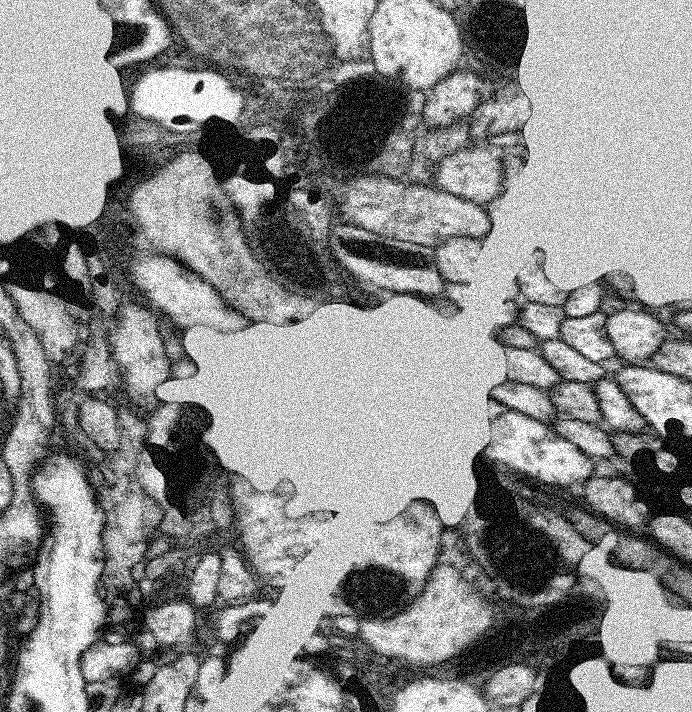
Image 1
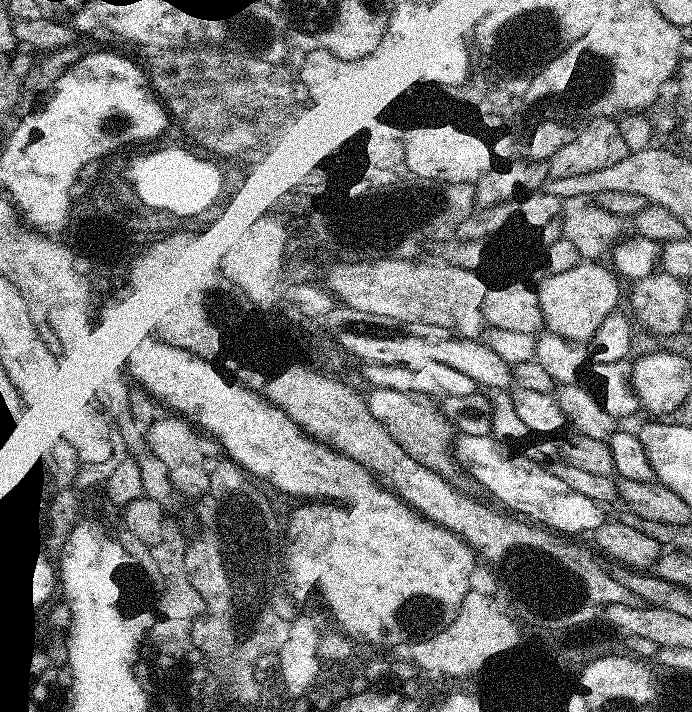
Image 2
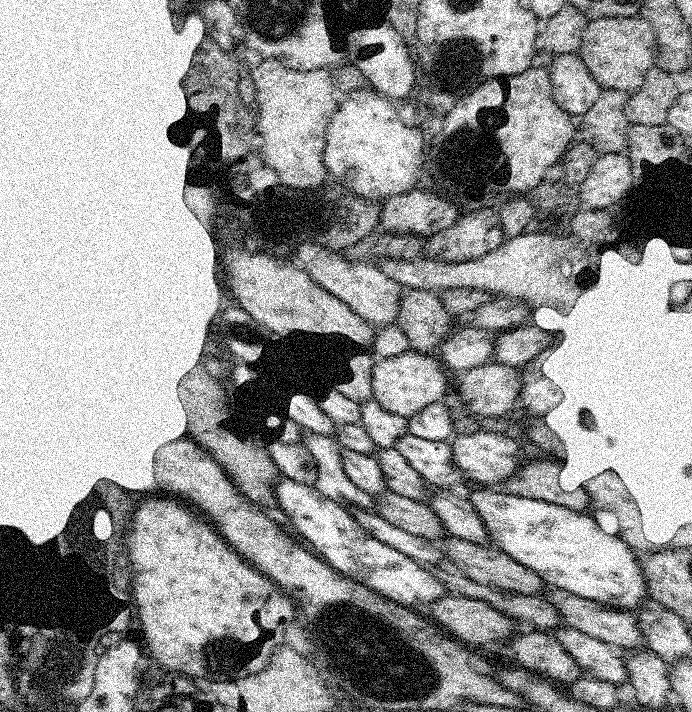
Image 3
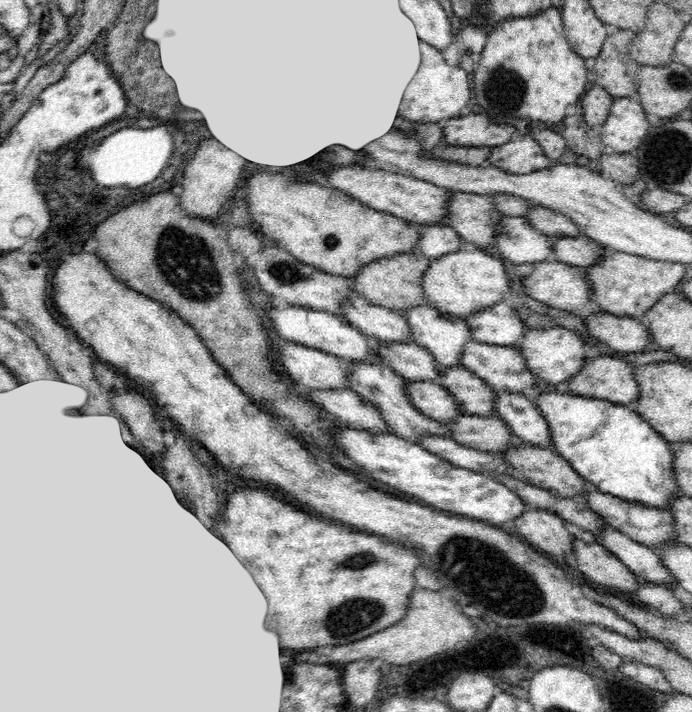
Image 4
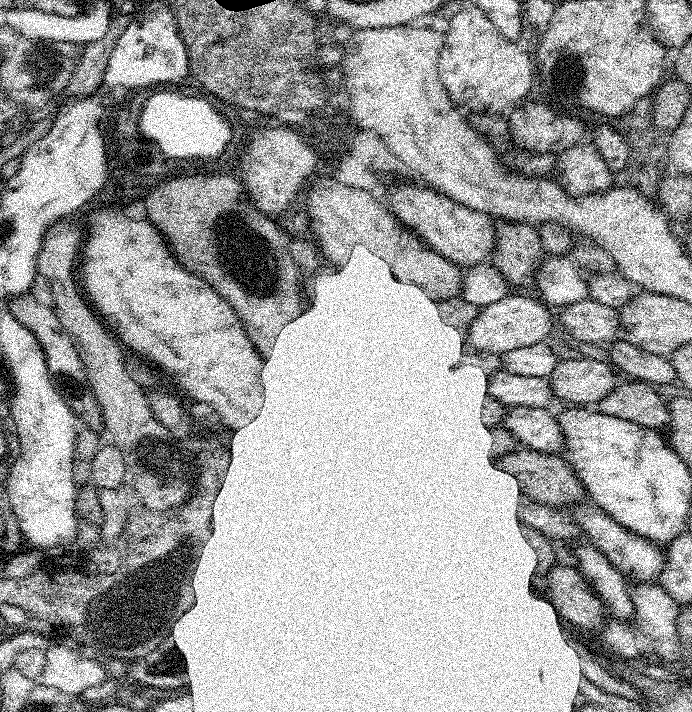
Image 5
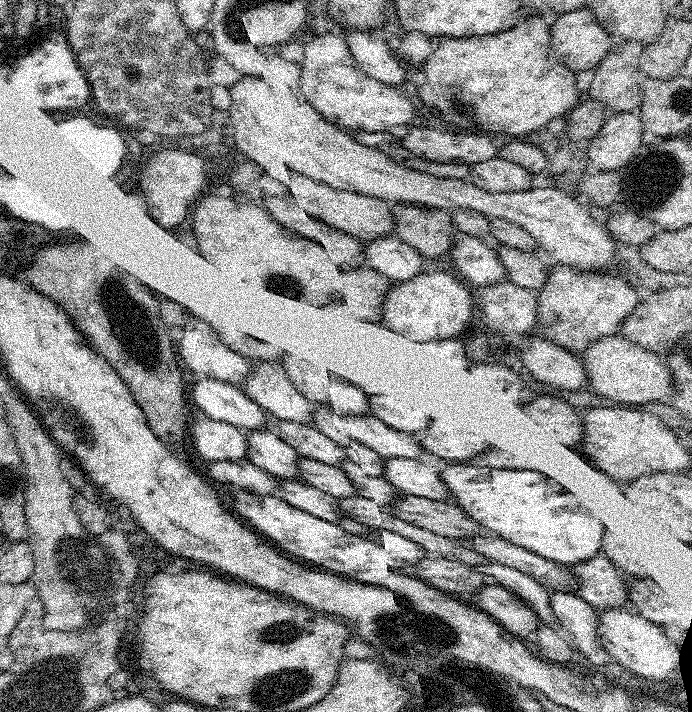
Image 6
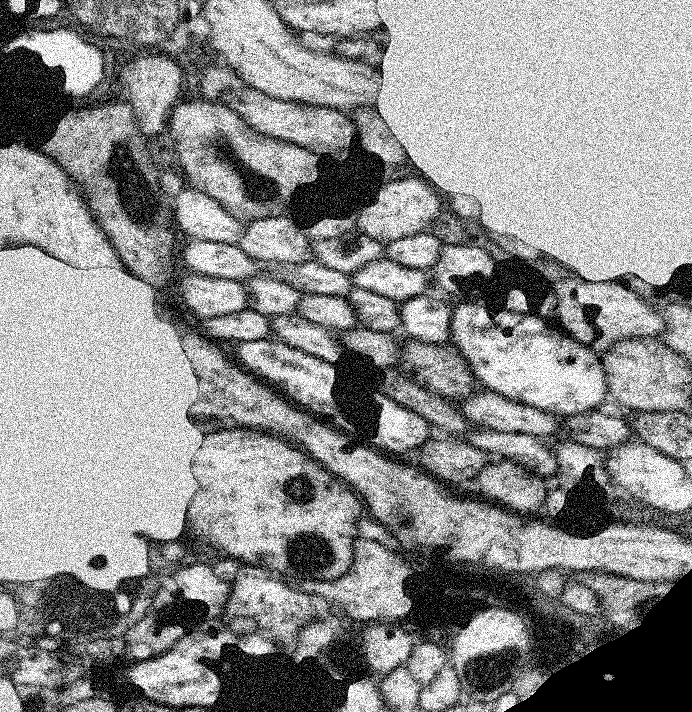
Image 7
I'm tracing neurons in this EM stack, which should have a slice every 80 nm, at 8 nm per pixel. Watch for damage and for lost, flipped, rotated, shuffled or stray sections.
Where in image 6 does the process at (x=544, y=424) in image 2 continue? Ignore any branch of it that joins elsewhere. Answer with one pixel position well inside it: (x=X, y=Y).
(x=332, y=480)

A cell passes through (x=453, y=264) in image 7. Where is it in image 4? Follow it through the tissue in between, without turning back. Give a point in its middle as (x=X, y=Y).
(x=555, y=354)

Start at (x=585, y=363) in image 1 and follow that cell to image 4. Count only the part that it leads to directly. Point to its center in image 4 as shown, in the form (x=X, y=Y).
(x=473, y=396)

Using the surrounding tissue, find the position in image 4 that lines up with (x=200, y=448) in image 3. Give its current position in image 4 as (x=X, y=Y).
(x=271, y=419)

